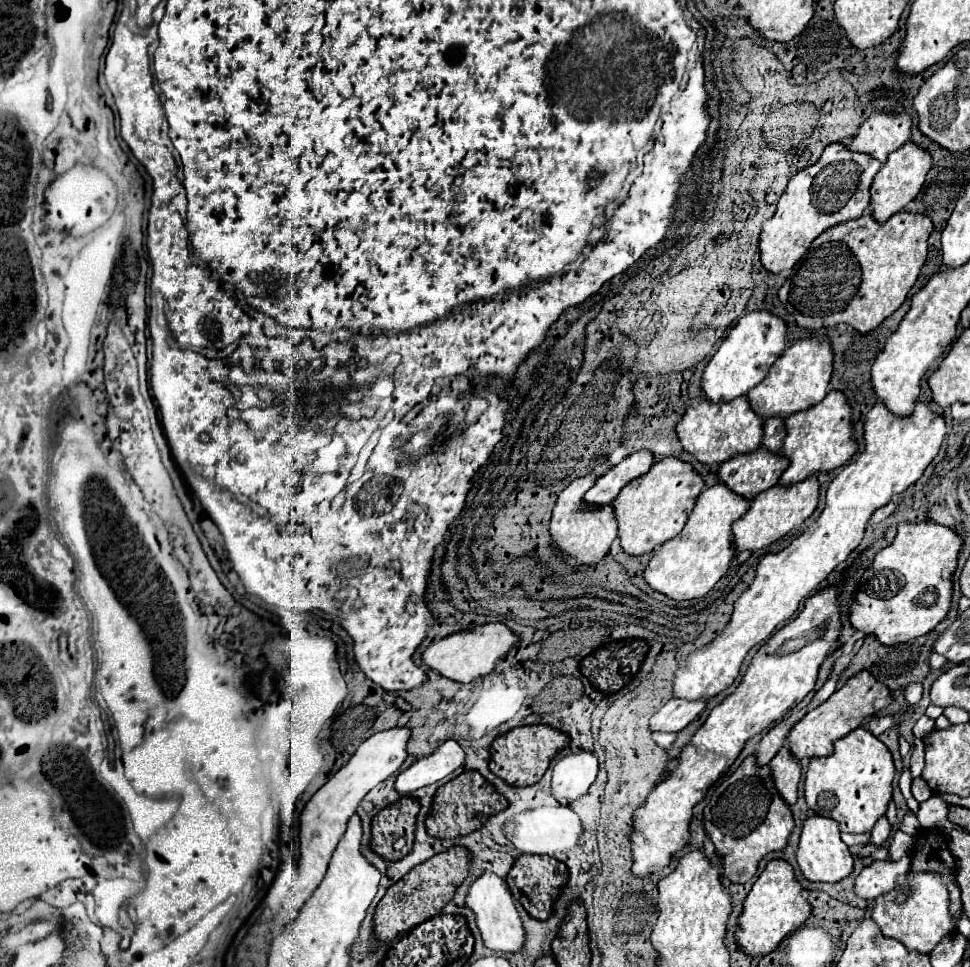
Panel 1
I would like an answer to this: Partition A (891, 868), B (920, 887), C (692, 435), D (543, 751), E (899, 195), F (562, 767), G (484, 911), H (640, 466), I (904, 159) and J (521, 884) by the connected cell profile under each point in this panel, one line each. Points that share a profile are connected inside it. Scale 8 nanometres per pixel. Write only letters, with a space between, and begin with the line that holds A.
A
B
C
D
E I
F
G
H
J

